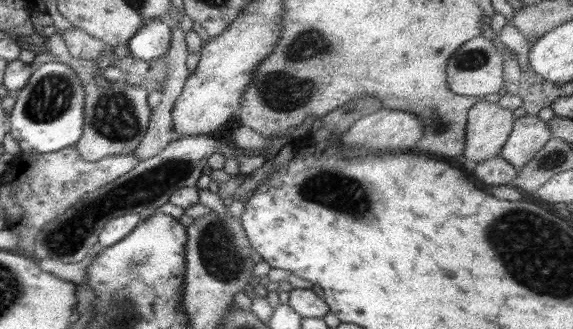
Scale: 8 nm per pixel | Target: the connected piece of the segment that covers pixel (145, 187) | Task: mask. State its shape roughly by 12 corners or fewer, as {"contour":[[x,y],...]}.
{"contour":[[224,135],[157,155],[45,223],[31,258],[79,262],[111,218],[194,186]]}

